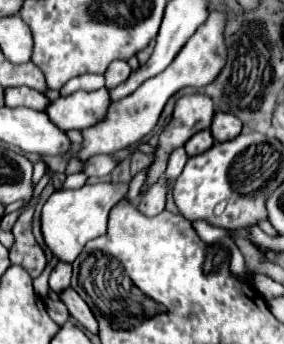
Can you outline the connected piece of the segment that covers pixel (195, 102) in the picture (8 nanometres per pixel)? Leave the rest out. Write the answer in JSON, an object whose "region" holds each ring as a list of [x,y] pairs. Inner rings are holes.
{"region":[[[186,94],[182,98],[178,98],[176,106],[174,106],[174,114],[170,124],[164,128],[164,132],[158,138],[158,148],[154,152],[154,162],[148,168],[146,180],[140,188],[140,196],[158,182],[158,178],[162,178],[166,164],[168,164],[168,156],[172,150],[180,148],[186,144],[186,140],[190,136],[194,136],[200,130],[210,128],[214,116],[214,104],[208,96],[202,94]]]}

